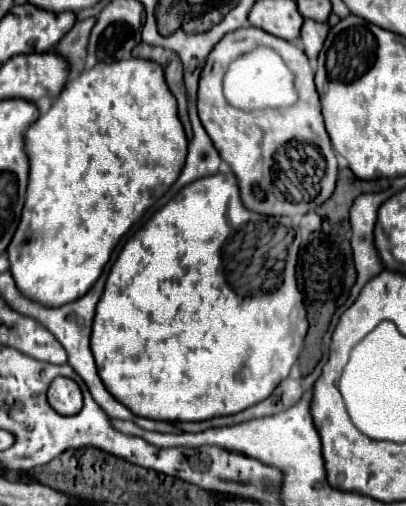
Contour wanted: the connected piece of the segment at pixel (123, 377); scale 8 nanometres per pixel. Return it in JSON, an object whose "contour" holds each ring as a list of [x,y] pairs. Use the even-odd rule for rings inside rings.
{"contour":[[[215,173],[211,177],[203,177],[183,187],[165,207],[161,207],[141,227],[141,231],[137,231],[125,243],[107,277],[105,291],[97,305],[97,313],[93,319],[93,333],[91,333],[91,351],[99,369],[99,377],[105,383],[107,391],[139,417],[173,421],[173,423],[205,421],[221,415],[231,415],[267,399],[267,395],[273,393],[275,385],[279,385],[279,381],[289,377],[289,371],[301,353],[303,339],[309,327],[303,297],[299,293],[297,279],[295,279],[299,245],[301,245],[301,231],[291,217],[267,217],[243,207],[239,197],[237,177],[233,173],[227,173],[227,175]]]}

